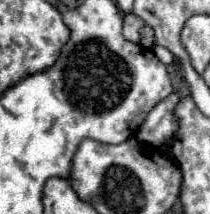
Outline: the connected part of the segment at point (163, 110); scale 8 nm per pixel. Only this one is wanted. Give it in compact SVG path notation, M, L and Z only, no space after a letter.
M171 94L167 100L161 100L145 118L145 122L139 126L139 130L135 132L135 138L143 144L149 146L163 146L171 140L171 136L175 134L175 104L179 102L179 94Z

